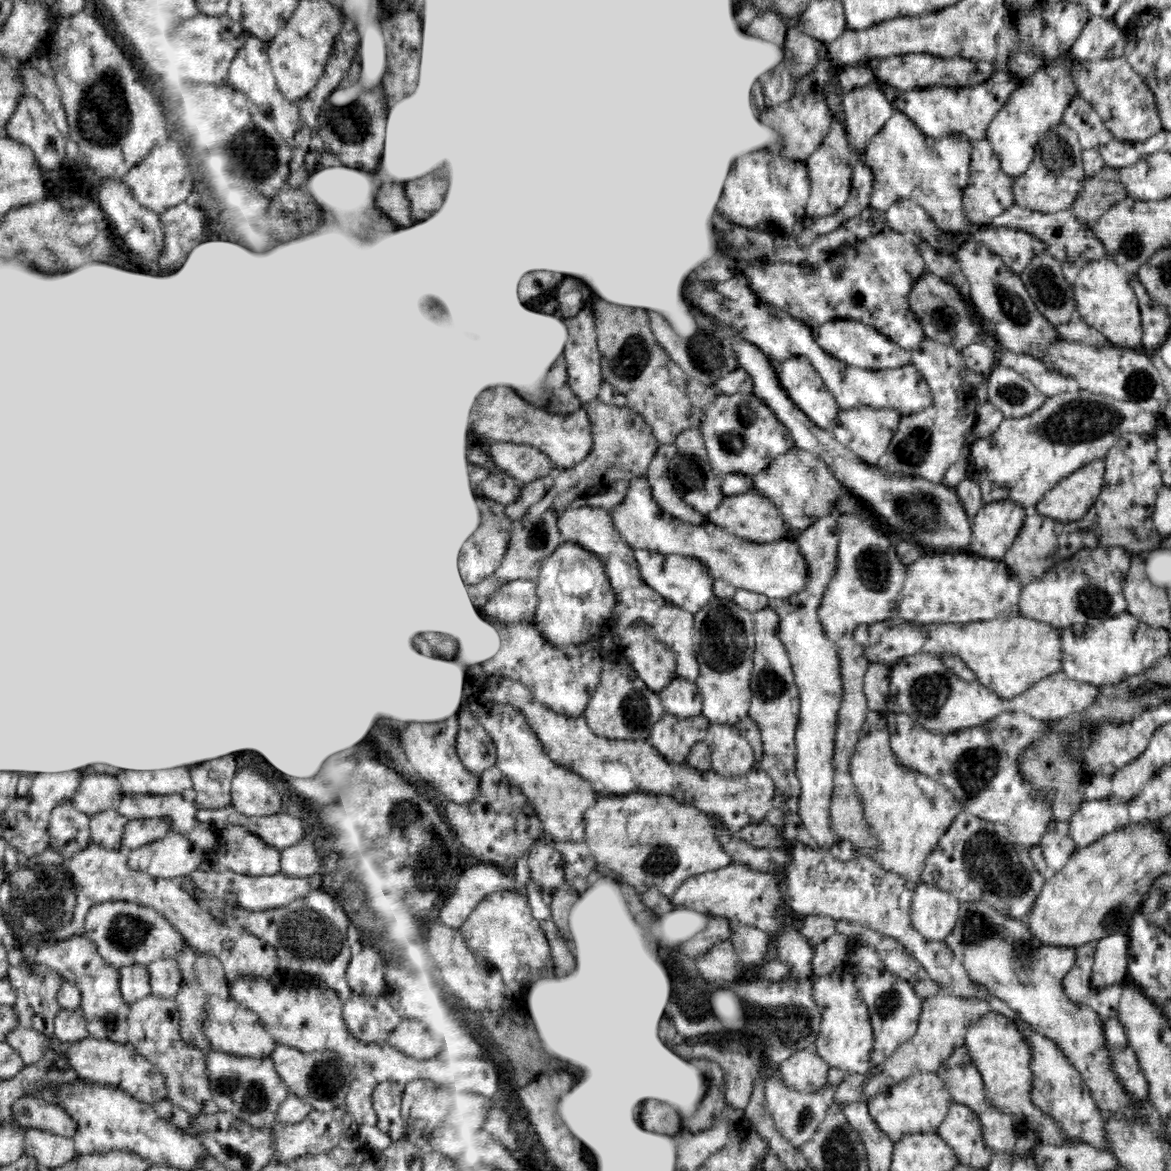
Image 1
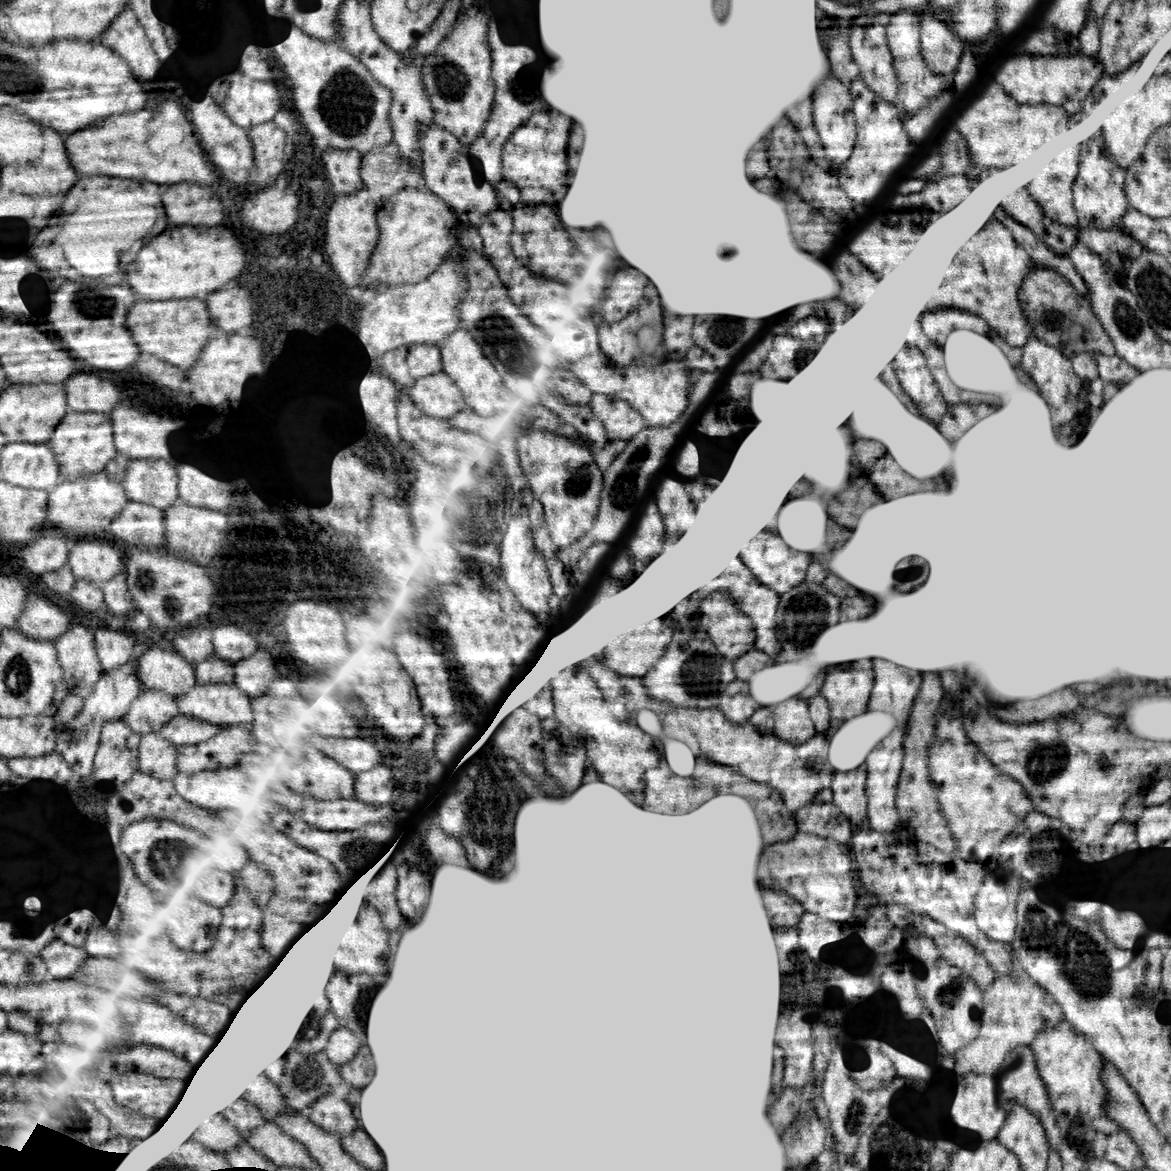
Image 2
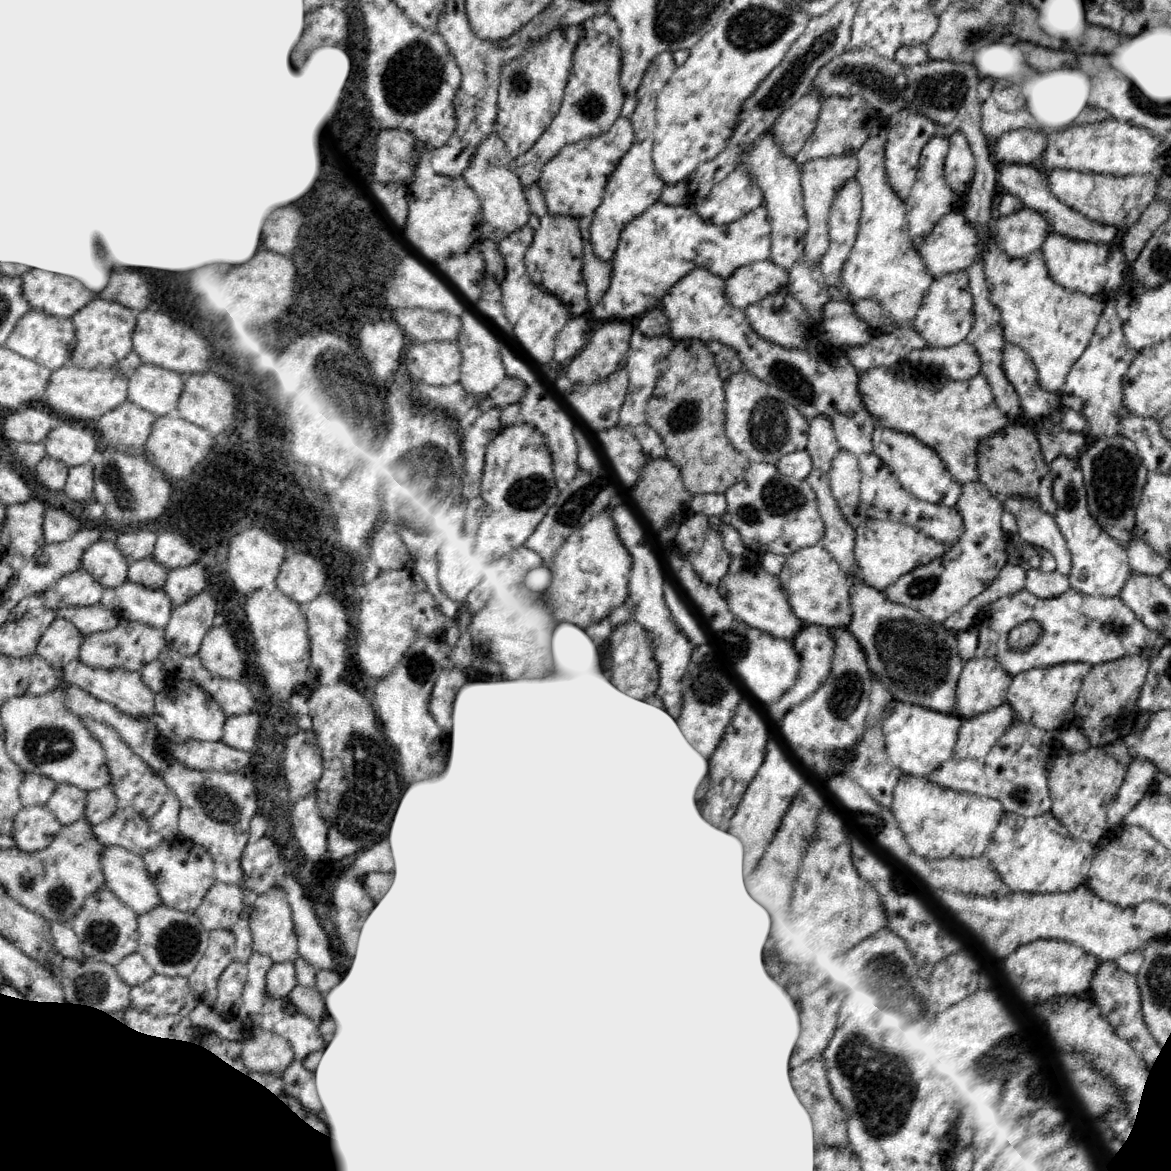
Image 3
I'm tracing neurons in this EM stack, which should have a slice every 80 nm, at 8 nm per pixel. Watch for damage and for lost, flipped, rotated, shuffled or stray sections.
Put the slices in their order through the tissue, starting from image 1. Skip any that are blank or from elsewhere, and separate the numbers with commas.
1, 2, 3

